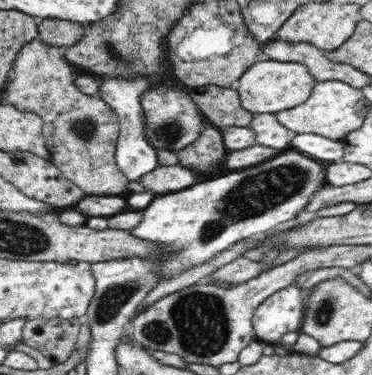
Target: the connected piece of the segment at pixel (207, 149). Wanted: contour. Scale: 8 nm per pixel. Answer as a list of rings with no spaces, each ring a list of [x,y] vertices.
[[[208,124],[201,127],[199,136],[191,143],[178,150],[179,163],[201,171],[203,176],[222,173],[223,158],[227,154],[222,129]]]

